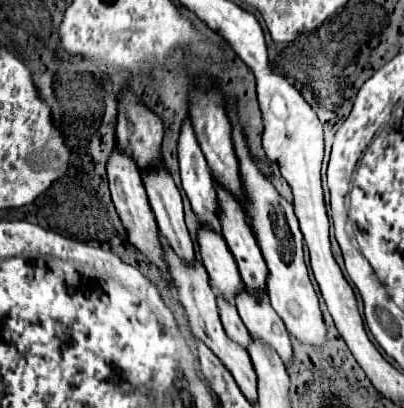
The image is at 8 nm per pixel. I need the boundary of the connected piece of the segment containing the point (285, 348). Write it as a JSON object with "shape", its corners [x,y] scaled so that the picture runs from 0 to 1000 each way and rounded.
{"shape":[[[606,708],[587,723],[582,733],[587,762],[606,792],[606,801],[616,806],[626,831],[641,831],[646,841],[676,850],[700,895],[715,900],[730,885],[730,865],[725,865],[725,846],[720,831],[710,821],[710,806],[700,797],[700,787],[691,782],[691,772],[676,762],[666,728],[651,723],[641,733],[621,728]]]}

